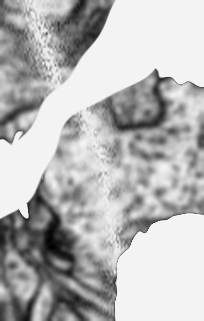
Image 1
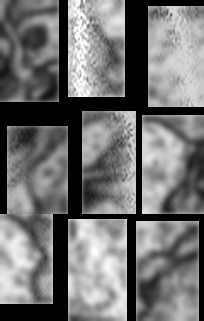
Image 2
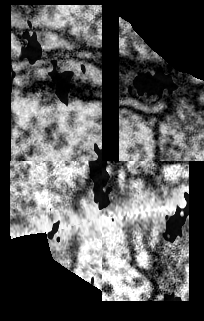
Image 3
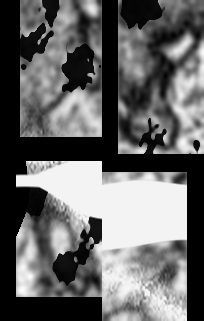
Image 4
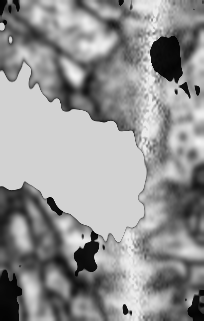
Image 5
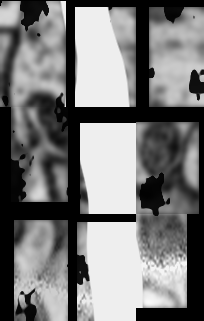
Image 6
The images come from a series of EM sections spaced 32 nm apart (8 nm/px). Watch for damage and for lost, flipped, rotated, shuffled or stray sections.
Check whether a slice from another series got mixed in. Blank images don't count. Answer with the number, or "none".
6

